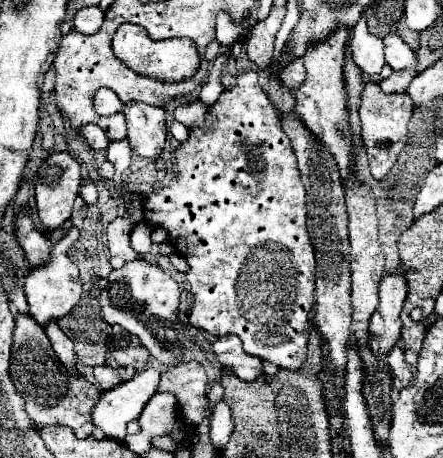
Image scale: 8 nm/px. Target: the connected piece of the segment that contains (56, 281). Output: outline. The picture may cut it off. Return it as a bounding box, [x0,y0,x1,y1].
[25,226,81,325]

